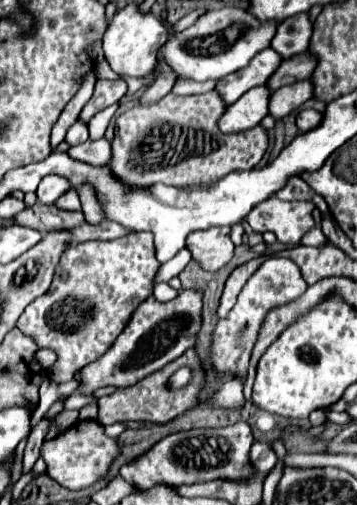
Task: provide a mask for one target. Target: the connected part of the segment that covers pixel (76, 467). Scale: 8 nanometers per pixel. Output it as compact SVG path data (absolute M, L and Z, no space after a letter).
M81 421L71 429L67 429L65 433L57 435L55 439L43 441L41 445L41 457L47 463L49 477L53 477L67 489L81 489L95 483L101 475L105 475L117 451L119 451L117 439L105 437L103 425L97 421Z

